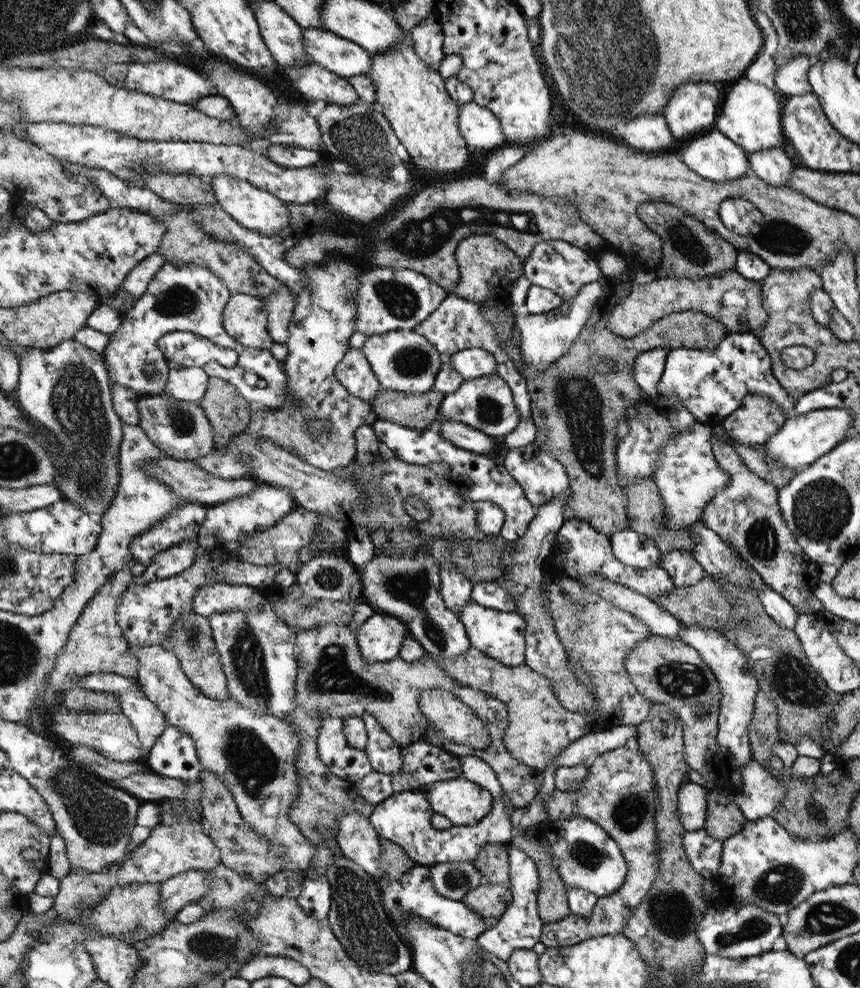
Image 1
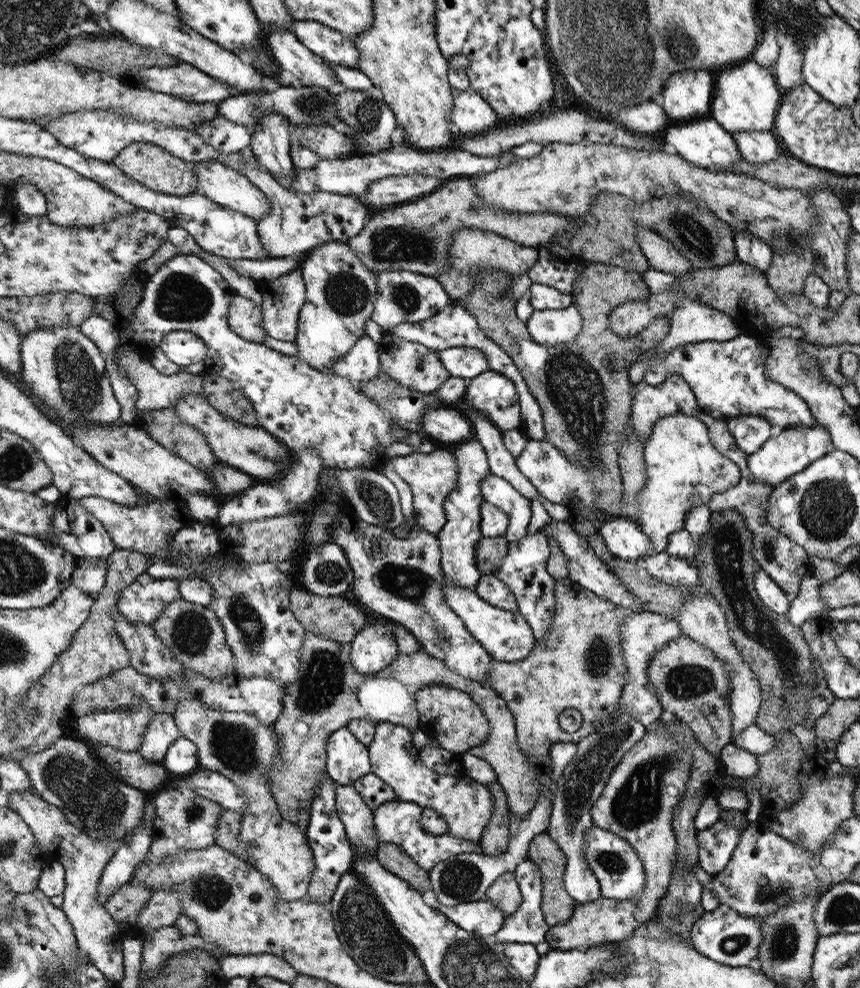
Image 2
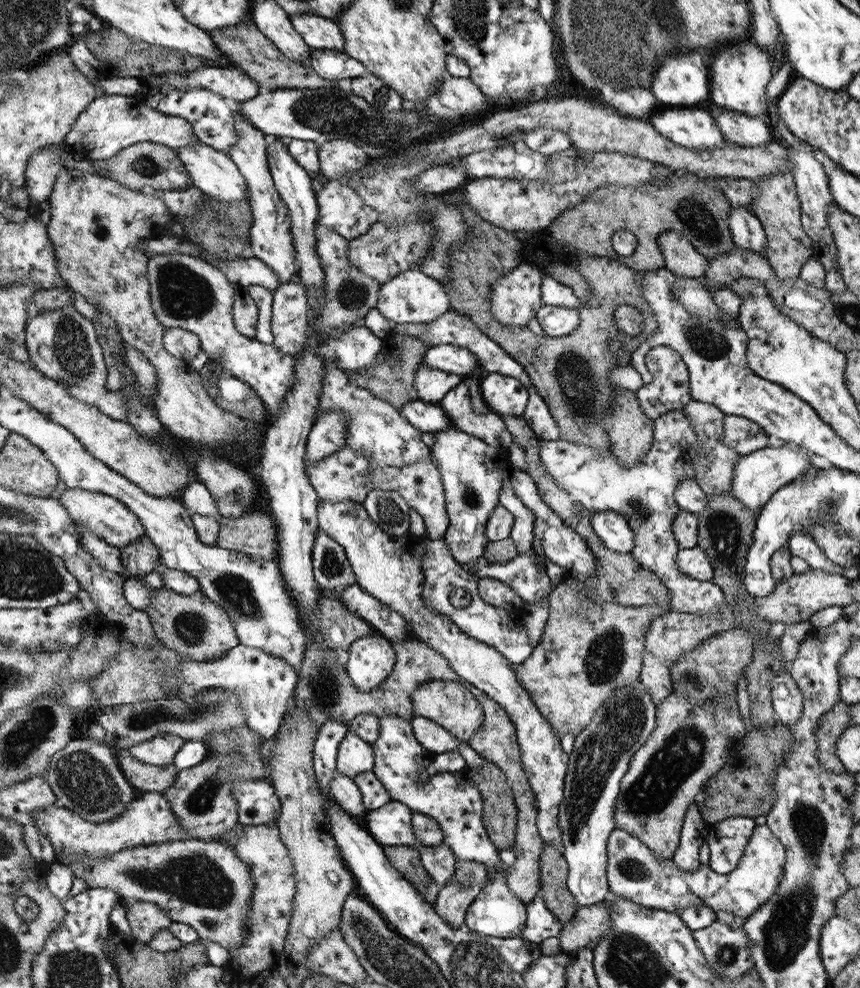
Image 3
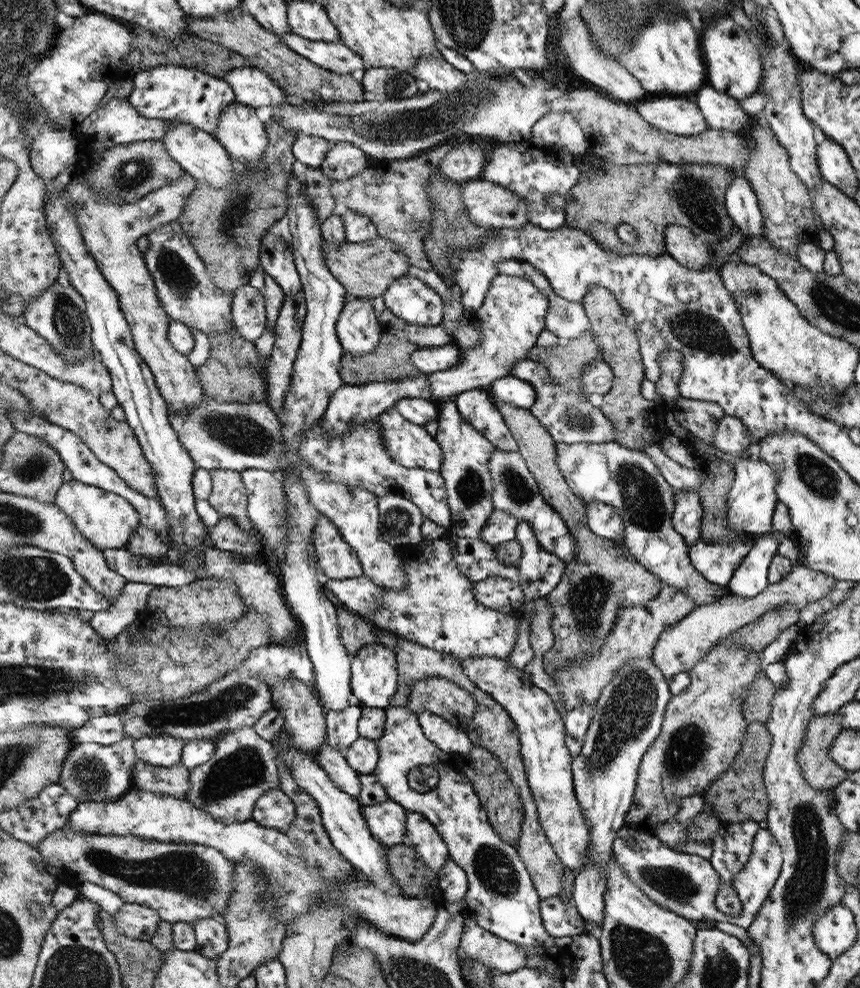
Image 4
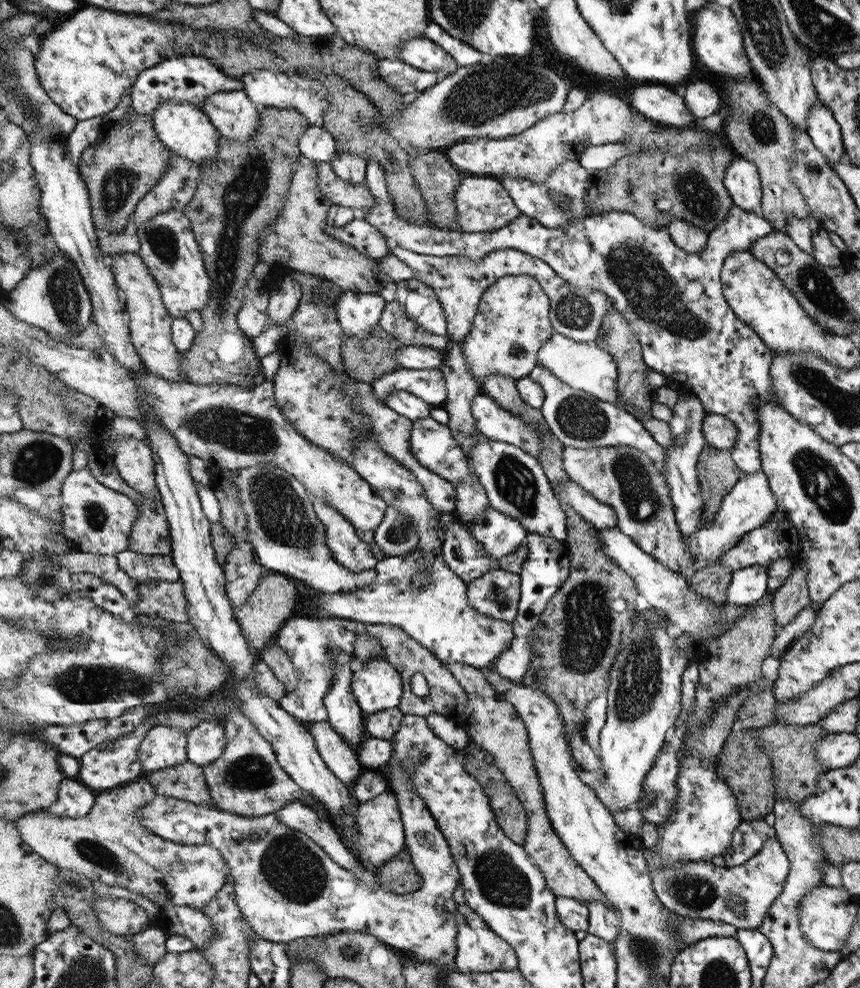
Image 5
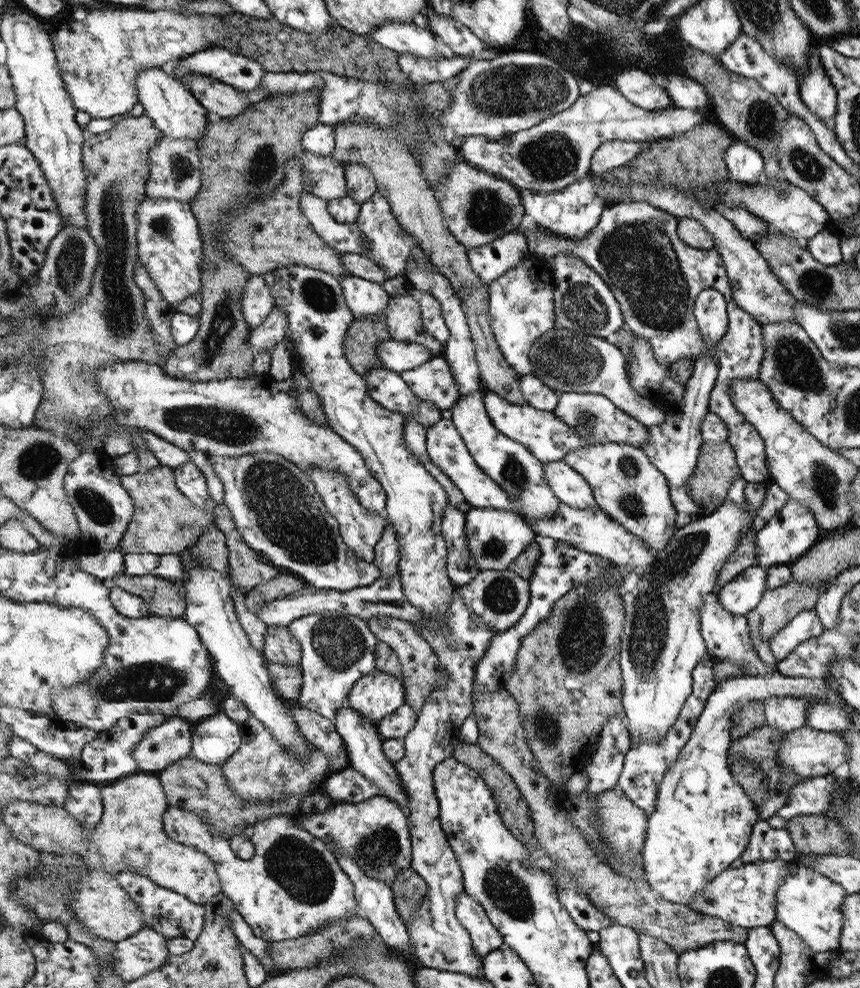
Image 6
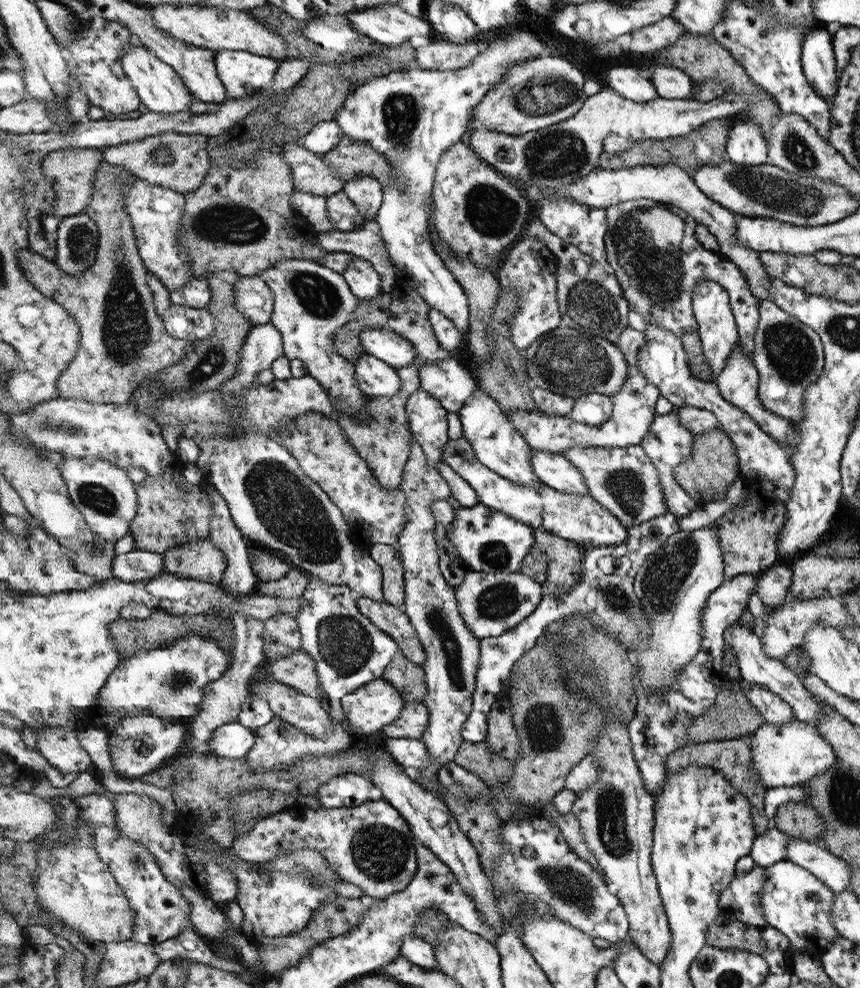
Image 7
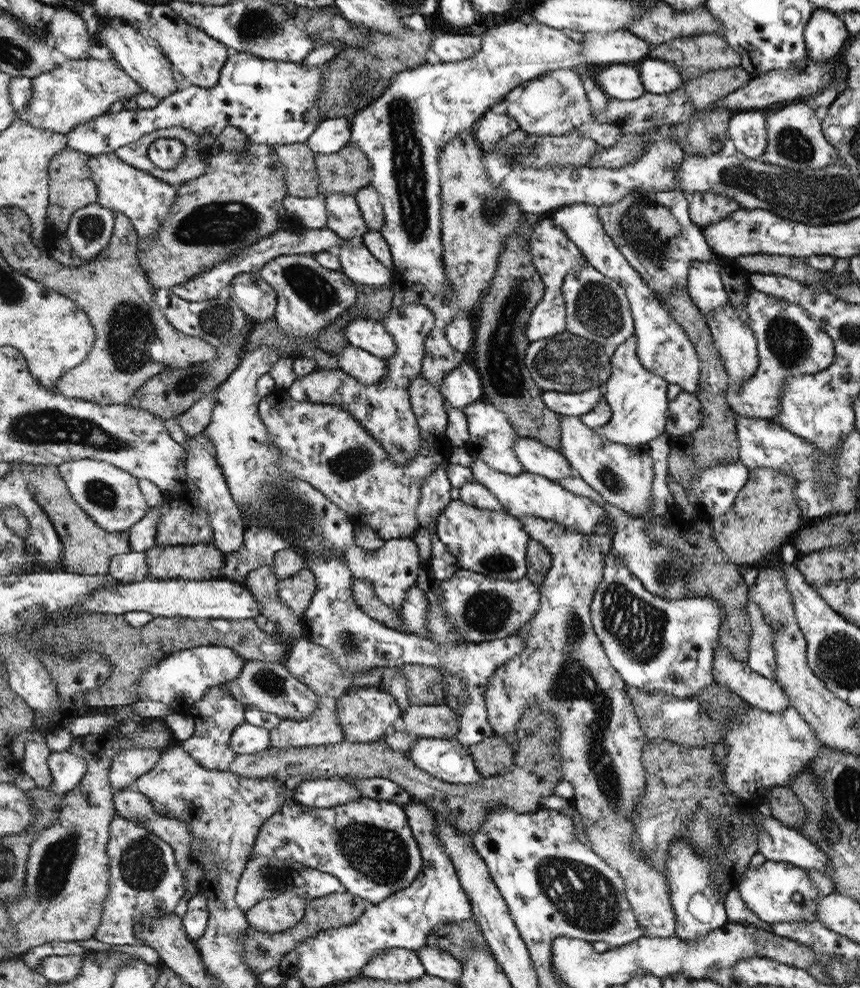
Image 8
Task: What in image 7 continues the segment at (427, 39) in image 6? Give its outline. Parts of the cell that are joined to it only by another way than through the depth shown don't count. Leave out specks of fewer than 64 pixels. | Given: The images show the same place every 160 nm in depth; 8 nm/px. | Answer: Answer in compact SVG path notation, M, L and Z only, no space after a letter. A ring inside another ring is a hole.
M398 4L355 10L346 16L357 32L390 48L409 42L412 36L418 34L429 39L435 36L431 24L425 18L419 19L406 13Z

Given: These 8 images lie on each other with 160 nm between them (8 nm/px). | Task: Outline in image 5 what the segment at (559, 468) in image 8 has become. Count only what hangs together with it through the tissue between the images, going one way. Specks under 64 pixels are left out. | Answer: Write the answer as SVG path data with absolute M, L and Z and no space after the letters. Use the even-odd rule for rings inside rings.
M567 478L559 486L559 500L570 505L577 513L580 513L584 520L591 522L597 530L603 528L616 528L618 526L618 513L612 507L596 500L588 494L577 482Z

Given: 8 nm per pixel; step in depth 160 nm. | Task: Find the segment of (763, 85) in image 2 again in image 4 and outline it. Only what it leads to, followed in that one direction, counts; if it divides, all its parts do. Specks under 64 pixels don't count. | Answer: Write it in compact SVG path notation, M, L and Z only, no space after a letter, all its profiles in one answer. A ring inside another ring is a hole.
M716 16L705 24L701 39L707 60L709 85L737 101L744 100L758 92L763 84L763 61L755 44L749 39L745 30L734 23L731 16Z

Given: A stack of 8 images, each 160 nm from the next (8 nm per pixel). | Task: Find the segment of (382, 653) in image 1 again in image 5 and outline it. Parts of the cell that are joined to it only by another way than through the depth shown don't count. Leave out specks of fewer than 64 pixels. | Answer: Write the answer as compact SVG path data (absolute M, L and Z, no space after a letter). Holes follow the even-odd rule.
M372 658L353 670L352 694L365 715L399 706L402 698L401 674L385 658Z

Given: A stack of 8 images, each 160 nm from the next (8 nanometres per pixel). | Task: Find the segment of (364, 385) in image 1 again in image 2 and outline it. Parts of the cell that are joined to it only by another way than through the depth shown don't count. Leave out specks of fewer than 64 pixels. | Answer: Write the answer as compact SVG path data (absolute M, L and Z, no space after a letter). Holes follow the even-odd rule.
M367 336L360 337L342 358L333 362L333 373L351 380L356 385L362 380L377 378L377 375L380 373L378 343Z

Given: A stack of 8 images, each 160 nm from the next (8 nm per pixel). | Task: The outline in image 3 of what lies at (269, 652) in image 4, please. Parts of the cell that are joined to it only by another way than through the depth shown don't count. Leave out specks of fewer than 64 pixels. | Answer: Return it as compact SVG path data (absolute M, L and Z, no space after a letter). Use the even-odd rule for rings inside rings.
M236 645L231 648L229 652L216 661L191 661L184 660L183 664L173 669L178 675L178 679L181 682L178 688L177 696L182 700L188 700L191 696L194 696L194 700L197 692L203 692L205 688L223 688L223 690L231 690L237 697L237 704L241 706L242 712L244 713L247 726L254 730L255 733L260 733L263 741L272 739L278 730L280 729L281 723L283 722L283 711L288 707L292 700L293 692L295 691L296 683L300 679L300 676L288 662L282 658L272 656L264 650L254 648L252 646Z

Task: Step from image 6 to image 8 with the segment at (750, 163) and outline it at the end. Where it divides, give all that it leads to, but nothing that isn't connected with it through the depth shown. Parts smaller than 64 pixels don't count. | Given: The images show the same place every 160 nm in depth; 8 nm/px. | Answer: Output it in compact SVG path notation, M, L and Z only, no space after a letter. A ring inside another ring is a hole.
M735 112L730 120L729 139L743 160L756 159L764 162L767 152L767 119L762 112Z

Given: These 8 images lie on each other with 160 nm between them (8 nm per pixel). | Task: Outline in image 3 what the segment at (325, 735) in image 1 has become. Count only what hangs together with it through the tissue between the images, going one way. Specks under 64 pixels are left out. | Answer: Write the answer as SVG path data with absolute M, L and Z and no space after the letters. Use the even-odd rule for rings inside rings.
M351 732L344 736L337 750L337 772L343 772L353 779L362 772L371 771L374 763L375 754L370 743Z

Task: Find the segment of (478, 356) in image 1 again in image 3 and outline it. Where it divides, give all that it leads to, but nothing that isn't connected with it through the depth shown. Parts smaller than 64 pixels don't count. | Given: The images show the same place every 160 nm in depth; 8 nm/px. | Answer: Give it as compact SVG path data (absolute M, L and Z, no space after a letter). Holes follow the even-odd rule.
M454 344L430 347L424 353L422 363L426 363L429 368L437 368L464 377L473 374L480 367L479 360L473 352Z

